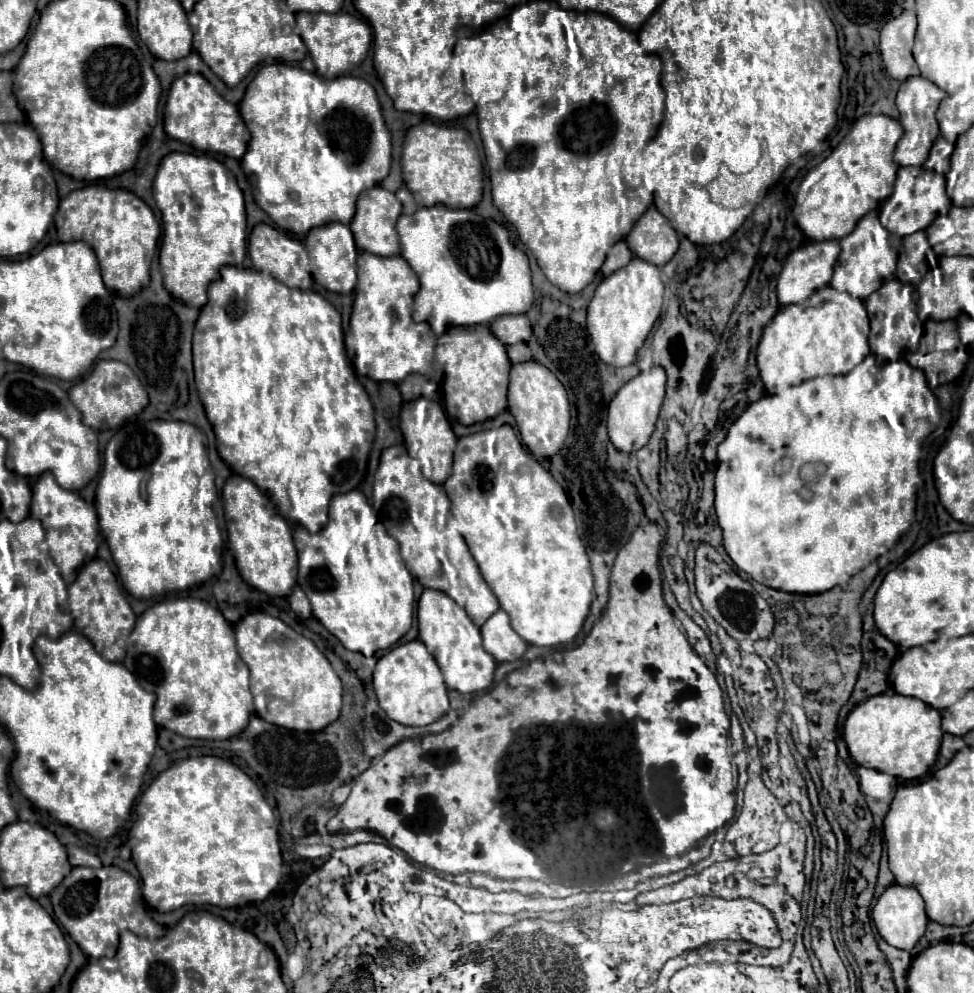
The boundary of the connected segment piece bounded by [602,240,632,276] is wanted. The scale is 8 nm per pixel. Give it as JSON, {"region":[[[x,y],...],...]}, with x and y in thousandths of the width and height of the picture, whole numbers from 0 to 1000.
{"region":[[[637,242],[634,246],[630,246],[630,248],[626,250],[626,254],[624,254],[624,258],[622,258],[622,264],[618,266],[618,276],[624,278],[624,276],[628,276],[630,272],[641,270],[647,262],[649,262],[647,250],[645,250],[645,246],[643,246],[641,242]]]}

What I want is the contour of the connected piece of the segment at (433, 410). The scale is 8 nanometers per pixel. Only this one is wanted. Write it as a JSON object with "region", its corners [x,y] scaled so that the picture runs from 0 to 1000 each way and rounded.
{"region":[[[427,401],[427,403],[417,405],[413,409],[413,415],[411,415],[411,433],[415,437],[415,443],[431,445],[431,457],[429,459],[441,463],[441,467],[444,467],[441,483],[446,487],[456,487],[456,483],[460,481],[460,477],[464,473],[464,457],[468,451],[468,439],[462,431],[462,425],[460,425],[452,405],[446,405],[439,401]]]}

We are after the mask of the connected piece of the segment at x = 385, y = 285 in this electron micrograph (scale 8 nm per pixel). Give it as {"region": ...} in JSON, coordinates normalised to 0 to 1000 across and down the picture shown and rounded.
{"region":[[[380,254],[368,256],[368,286],[366,286],[366,300],[361,308],[361,326],[359,334],[363,338],[363,359],[361,367],[368,379],[378,379],[382,383],[396,383],[396,385],[411,385],[419,377],[431,375],[435,379],[444,379],[446,367],[446,348],[448,336],[437,324],[427,326],[423,322],[423,300],[429,294],[429,278],[425,278],[423,270],[417,266],[413,258],[386,258]]]}

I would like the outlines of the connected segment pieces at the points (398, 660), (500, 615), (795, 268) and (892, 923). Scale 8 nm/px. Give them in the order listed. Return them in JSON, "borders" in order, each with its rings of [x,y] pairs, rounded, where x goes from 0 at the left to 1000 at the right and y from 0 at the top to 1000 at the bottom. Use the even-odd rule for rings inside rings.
{"borders":[[[[431,645],[411,649],[388,665],[384,675],[384,697],[390,713],[402,725],[417,731],[439,731],[462,715],[454,677]]],[[[515,612],[497,626],[493,636],[495,651],[509,663],[509,667],[528,667],[542,653],[542,649],[526,634],[524,622]]],[[[844,242],[844,244],[828,244],[815,254],[809,256],[803,274],[799,278],[799,304],[801,306],[819,306],[825,304],[836,292],[846,290],[852,284],[856,262],[860,260],[862,244],[860,242]]],[[[916,890],[908,896],[908,900],[901,904],[899,912],[895,914],[895,926],[897,933],[901,937],[901,941],[920,955],[930,955],[936,957],[938,951],[947,945],[951,931],[953,931],[953,922],[949,918],[949,906],[943,900],[940,894],[930,894],[924,890]]]]}

